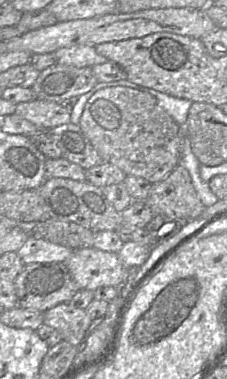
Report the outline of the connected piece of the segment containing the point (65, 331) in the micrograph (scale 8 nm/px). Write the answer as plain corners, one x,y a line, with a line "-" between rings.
61,303
43,312
43,324
57,330
64,341
79,347
91,324
86,309
77,308
70,303

